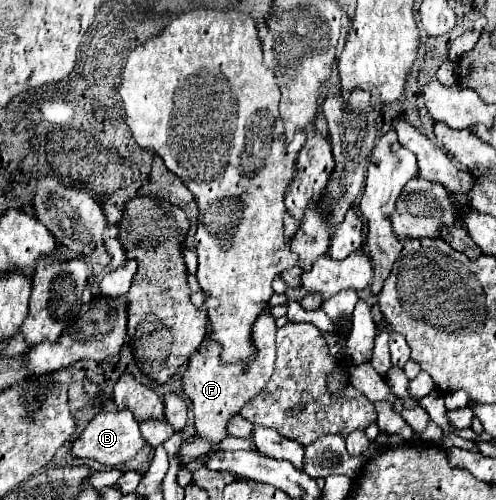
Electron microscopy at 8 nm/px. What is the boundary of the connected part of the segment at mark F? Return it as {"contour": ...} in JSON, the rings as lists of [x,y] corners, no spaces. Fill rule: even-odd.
{"contour":[[[269,307],[259,313],[251,327],[251,341],[257,349],[255,361],[239,361],[239,363],[223,363],[221,361],[221,345],[211,341],[209,337],[203,345],[191,355],[189,367],[183,373],[183,391],[185,397],[193,403],[195,413],[195,429],[203,439],[211,439],[211,443],[219,443],[227,433],[227,421],[241,411],[241,407],[255,397],[265,383],[273,375],[275,367],[275,317],[269,313]]]}

